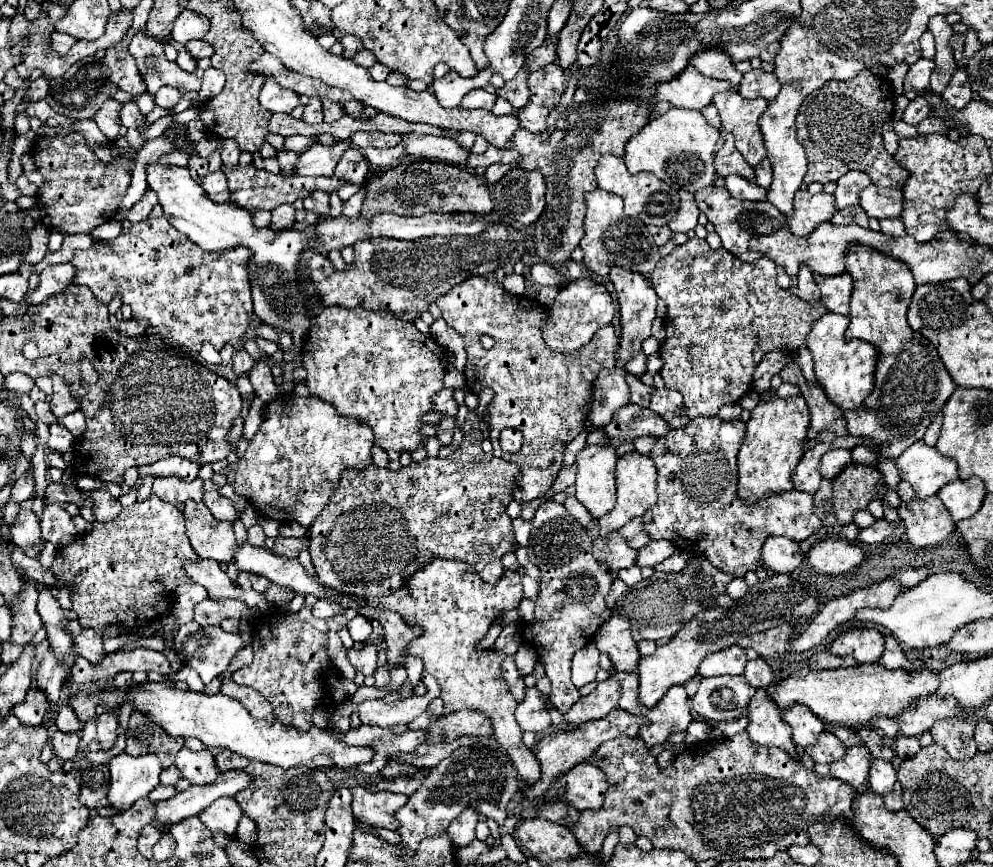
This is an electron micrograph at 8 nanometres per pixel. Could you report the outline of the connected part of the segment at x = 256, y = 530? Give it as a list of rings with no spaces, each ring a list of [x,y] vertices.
[[[253,525],[251,529],[247,529],[247,533],[249,533],[247,541],[249,541],[251,545],[257,545],[257,547],[263,547],[263,545],[265,545],[265,539],[267,539],[267,537],[265,537],[261,525]]]

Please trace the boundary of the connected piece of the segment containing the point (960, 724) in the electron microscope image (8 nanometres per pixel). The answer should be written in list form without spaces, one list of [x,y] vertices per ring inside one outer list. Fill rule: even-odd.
[[[949,717],[939,719],[929,733],[933,735],[935,743],[945,747],[953,759],[971,759],[977,753],[973,727],[975,721],[971,717]]]

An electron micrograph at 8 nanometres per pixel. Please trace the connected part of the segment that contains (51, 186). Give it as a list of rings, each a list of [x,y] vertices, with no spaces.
[[[81,133],[53,139],[37,139],[33,143],[35,165],[47,179],[37,195],[37,205],[41,209],[41,221],[45,227],[61,231],[63,235],[89,233],[95,225],[111,219],[111,213],[115,213],[115,209],[121,205],[121,199],[129,187],[131,175],[127,171],[127,163],[135,161],[137,157],[137,151],[131,151],[127,137],[117,137],[115,143],[111,143],[111,151],[113,163],[109,169],[95,157],[95,153],[89,151],[89,145]]]

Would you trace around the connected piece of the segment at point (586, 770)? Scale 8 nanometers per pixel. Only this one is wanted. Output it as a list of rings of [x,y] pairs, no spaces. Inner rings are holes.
[[[585,761],[577,763],[573,769],[569,769],[563,777],[565,787],[565,799],[575,805],[579,811],[585,809],[599,809],[603,803],[603,795],[607,791],[607,777],[597,765]]]

